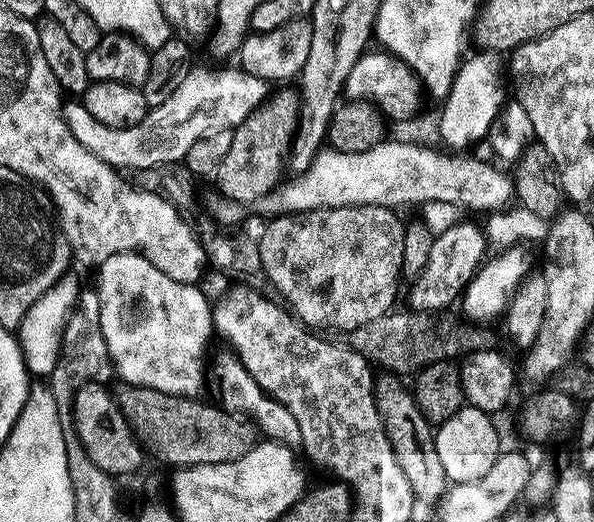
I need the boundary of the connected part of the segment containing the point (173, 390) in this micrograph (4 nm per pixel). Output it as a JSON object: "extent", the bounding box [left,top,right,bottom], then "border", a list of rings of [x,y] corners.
{"extent":[95,252,214,396],"border":[[[126,252],[123,254],[112,254],[105,263],[99,268],[101,274],[95,283],[95,289],[99,296],[99,308],[101,309],[101,323],[103,324],[103,340],[107,340],[107,348],[113,357],[113,369],[116,377],[122,383],[130,386],[146,386],[152,390],[158,390],[164,394],[179,394],[182,396],[193,396],[198,393],[197,389],[201,386],[201,357],[205,354],[205,341],[209,338],[209,333],[214,333],[213,311],[211,302],[205,299],[205,294],[196,285],[187,282],[176,282],[171,280],[171,276],[167,276],[163,272],[159,272],[159,268],[155,268],[155,264],[151,264],[143,255],[136,252]]]}

